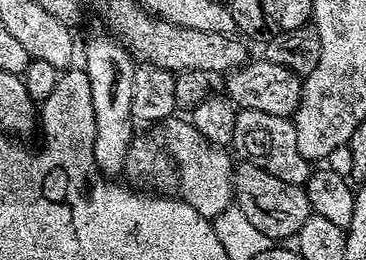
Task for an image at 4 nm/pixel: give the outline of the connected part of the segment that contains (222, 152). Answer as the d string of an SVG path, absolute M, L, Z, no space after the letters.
M171 117L161 124L160 130L160 142L178 170L177 194L185 203L192 205L192 209L196 209L203 220L212 221L234 203L236 163L230 160L231 152L225 146L209 143L200 129L196 129L186 117Z

